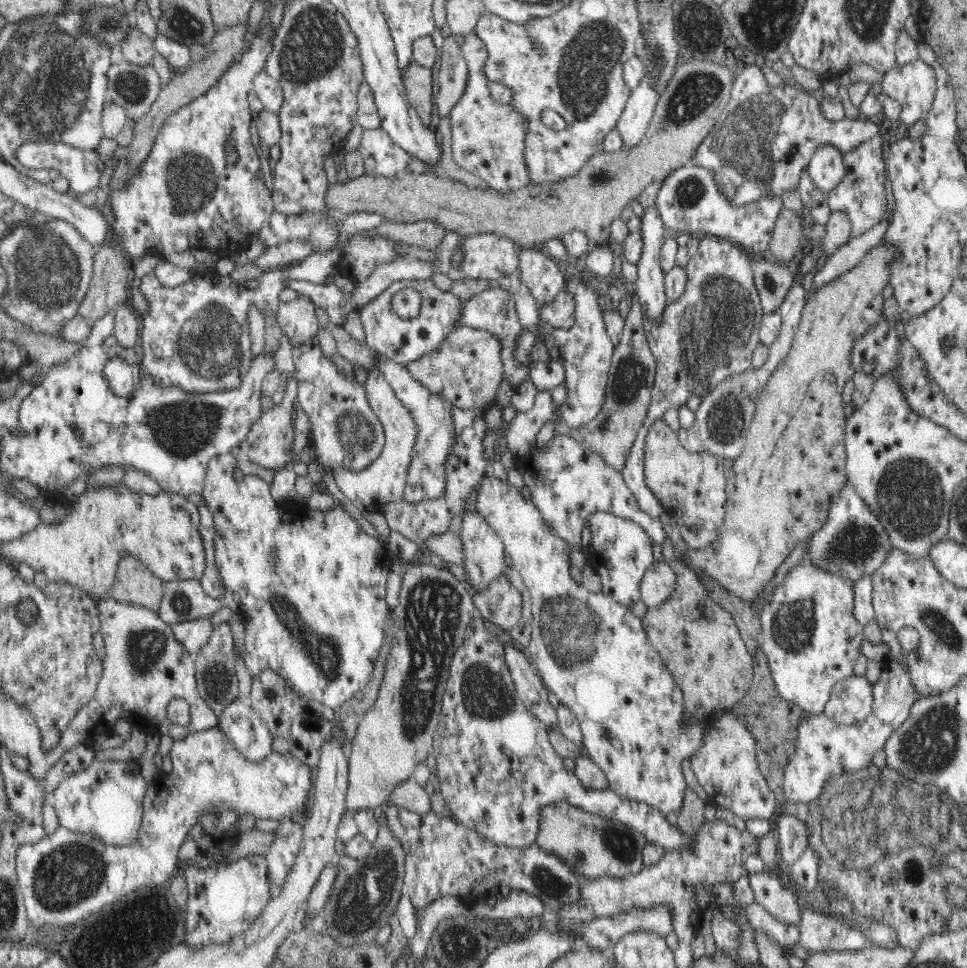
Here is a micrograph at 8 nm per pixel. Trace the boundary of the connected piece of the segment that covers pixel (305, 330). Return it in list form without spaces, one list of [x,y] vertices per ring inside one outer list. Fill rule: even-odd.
[[[298,294],[299,298],[281,303],[277,315],[278,325],[292,343],[300,346],[310,342],[318,327],[330,327],[330,317],[321,306],[316,306],[305,294]]]

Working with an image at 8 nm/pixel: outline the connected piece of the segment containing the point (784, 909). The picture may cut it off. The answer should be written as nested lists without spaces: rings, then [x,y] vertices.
[[[750,874],[749,885],[754,892],[755,902],[764,907],[768,913],[776,917],[782,923],[794,923],[801,925],[802,907],[797,903],[797,895],[786,882],[783,882],[771,874]]]

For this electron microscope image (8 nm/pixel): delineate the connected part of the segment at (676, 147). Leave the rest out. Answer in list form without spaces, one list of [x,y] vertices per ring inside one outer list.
[[[681,60],[674,71],[674,76],[662,90],[657,102],[652,120],[644,134],[644,138],[628,148],[613,153],[598,152],[588,159],[580,172],[574,176],[552,184],[542,183],[538,185],[528,184],[516,191],[499,192],[493,189],[483,191],[480,187],[468,187],[457,180],[444,179],[432,172],[416,172],[406,170],[398,176],[380,177],[364,173],[358,178],[348,178],[347,182],[339,182],[328,185],[325,203],[327,208],[340,216],[358,212],[372,212],[379,214],[387,222],[411,223],[412,239],[424,238],[424,222],[428,220],[438,223],[448,231],[454,231],[459,236],[476,236],[484,233],[493,233],[500,237],[513,240],[519,250],[539,248],[548,240],[562,238],[572,230],[582,231],[594,246],[609,246],[610,224],[620,216],[622,209],[638,197],[640,193],[652,182],[662,181],[669,174],[686,164],[691,164],[696,147],[704,140],[704,137],[712,130],[717,118],[728,104],[733,90],[734,75],[726,66],[720,66],[716,62],[684,62]]]

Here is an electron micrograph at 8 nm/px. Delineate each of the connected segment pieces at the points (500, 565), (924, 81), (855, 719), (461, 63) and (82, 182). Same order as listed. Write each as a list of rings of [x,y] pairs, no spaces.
[[[468,509],[462,513],[462,528],[459,530],[458,535],[462,541],[462,548],[465,554],[462,566],[467,573],[467,578],[469,578],[469,581],[464,584],[474,594],[486,590],[494,579],[501,577],[505,567],[505,548],[500,537],[496,535],[496,531],[488,525],[488,522],[486,522],[480,513],[477,511],[468,511]]]
[[[921,58],[910,63],[904,63],[890,70],[879,78],[882,85],[881,96],[892,97],[901,106],[899,121],[908,129],[918,120],[926,120],[932,108],[937,93],[937,78],[935,70]]]
[[[850,675],[840,679],[826,703],[824,714],[835,723],[856,725],[872,713],[873,684],[863,676]]]
[[[458,35],[448,36],[444,40],[438,74],[439,92],[436,96],[440,118],[449,114],[468,82],[467,63],[461,53],[463,43],[463,37]]]
[[[72,148],[68,152],[68,156],[60,162],[60,172],[68,180],[70,192],[86,194],[89,190],[96,190],[105,166],[105,161],[99,156],[96,150]]]

